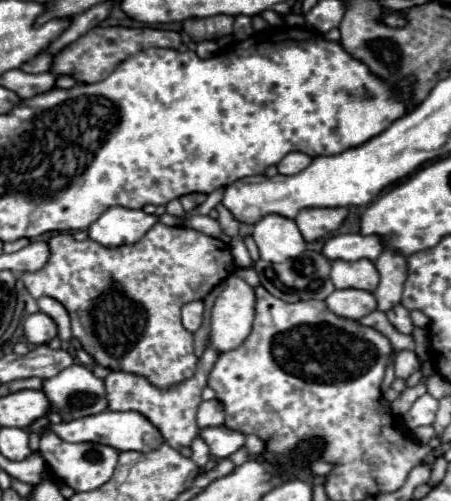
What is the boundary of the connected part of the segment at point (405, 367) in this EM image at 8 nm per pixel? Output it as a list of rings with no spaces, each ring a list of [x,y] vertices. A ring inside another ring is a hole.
[[[409,350],[397,352],[397,358],[395,358],[395,376],[407,380],[415,370],[419,370],[419,360],[417,360],[415,352],[409,352]]]

